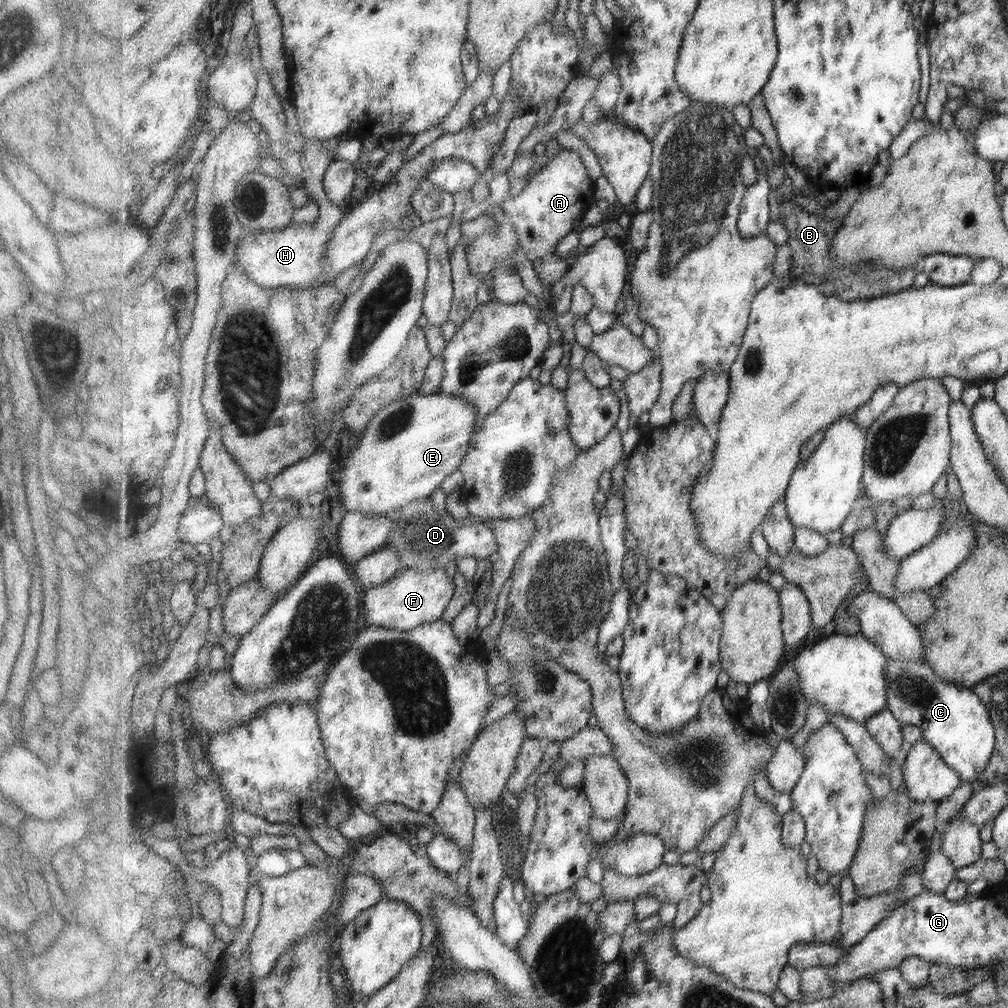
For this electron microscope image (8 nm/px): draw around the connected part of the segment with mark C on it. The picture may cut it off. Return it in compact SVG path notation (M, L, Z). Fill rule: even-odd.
M915 659L889 660L887 666L887 702L888 709L904 724L913 724L922 729L923 739L931 743L940 757L953 770L958 771L963 781L975 784L979 781L982 772L989 766L997 745L997 734L991 720L990 709L983 699L972 688L944 681L939 678L929 662Z

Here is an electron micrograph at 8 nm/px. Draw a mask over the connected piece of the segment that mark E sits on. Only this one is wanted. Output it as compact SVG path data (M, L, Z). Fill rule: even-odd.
M414 393L409 397L391 402L372 420L365 434L344 460L343 469L338 469L340 500L346 510L338 528L338 549L345 562L352 566L370 553L379 551L387 545L393 530L394 514L414 502L426 502L429 496L441 488L453 472L463 464L463 458L472 447L472 440L481 419L477 415L475 403L457 395Z

